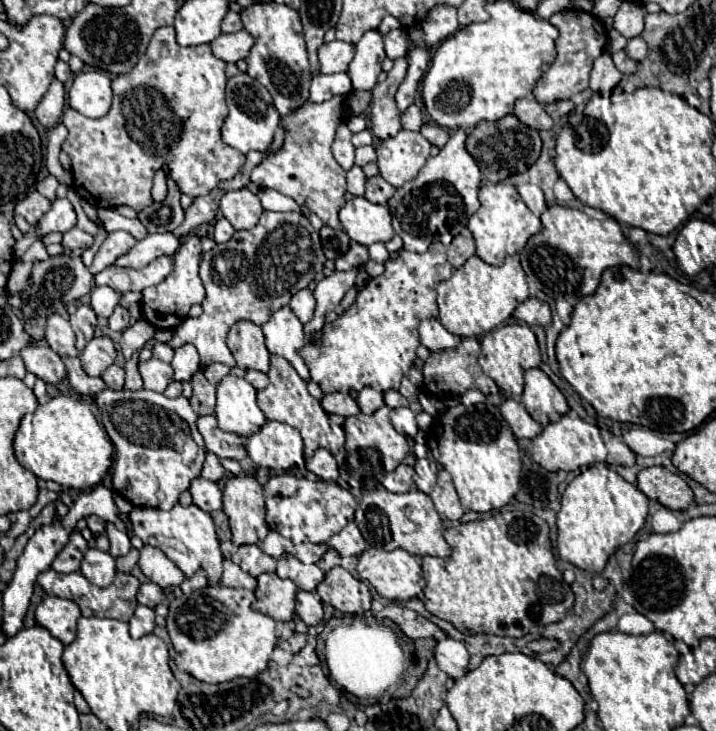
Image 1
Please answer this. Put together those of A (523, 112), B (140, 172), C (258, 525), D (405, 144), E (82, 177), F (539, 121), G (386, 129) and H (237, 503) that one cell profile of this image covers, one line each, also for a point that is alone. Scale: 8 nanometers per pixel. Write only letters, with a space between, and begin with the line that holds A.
A F
B E
C H
D
G

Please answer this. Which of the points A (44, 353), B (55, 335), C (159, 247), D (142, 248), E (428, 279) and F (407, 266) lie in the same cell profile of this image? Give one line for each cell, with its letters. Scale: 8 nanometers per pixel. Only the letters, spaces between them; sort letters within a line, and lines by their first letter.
A
B
C D
E F

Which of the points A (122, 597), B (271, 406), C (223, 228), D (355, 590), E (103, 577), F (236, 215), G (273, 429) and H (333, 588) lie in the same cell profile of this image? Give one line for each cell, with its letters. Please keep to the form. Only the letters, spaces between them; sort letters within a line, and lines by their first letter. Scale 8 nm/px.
A
B
C
D H
E
F
G

